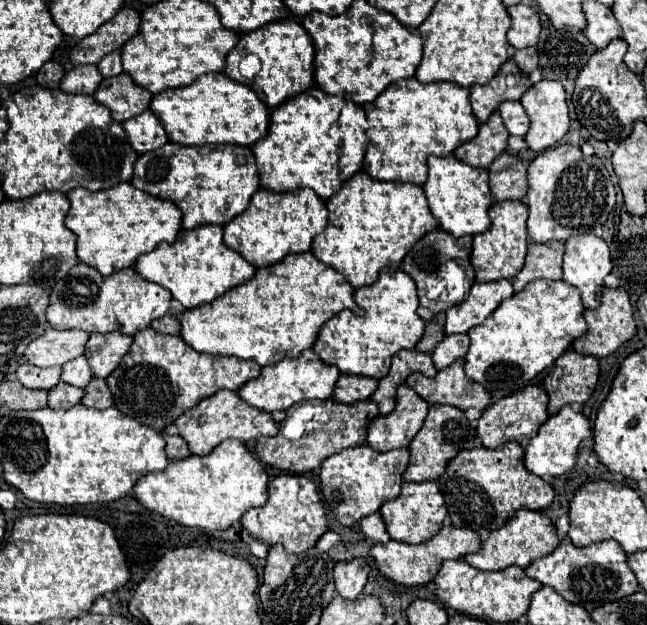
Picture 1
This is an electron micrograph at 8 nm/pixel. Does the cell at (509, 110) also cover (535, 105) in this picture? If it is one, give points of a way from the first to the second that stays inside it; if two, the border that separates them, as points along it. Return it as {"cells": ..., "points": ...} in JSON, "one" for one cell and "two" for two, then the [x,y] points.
{"cells":"two","points":[[521,101],[523,108],[525,108],[530,118],[530,128],[528,134],[525,136],[525,139]]}

